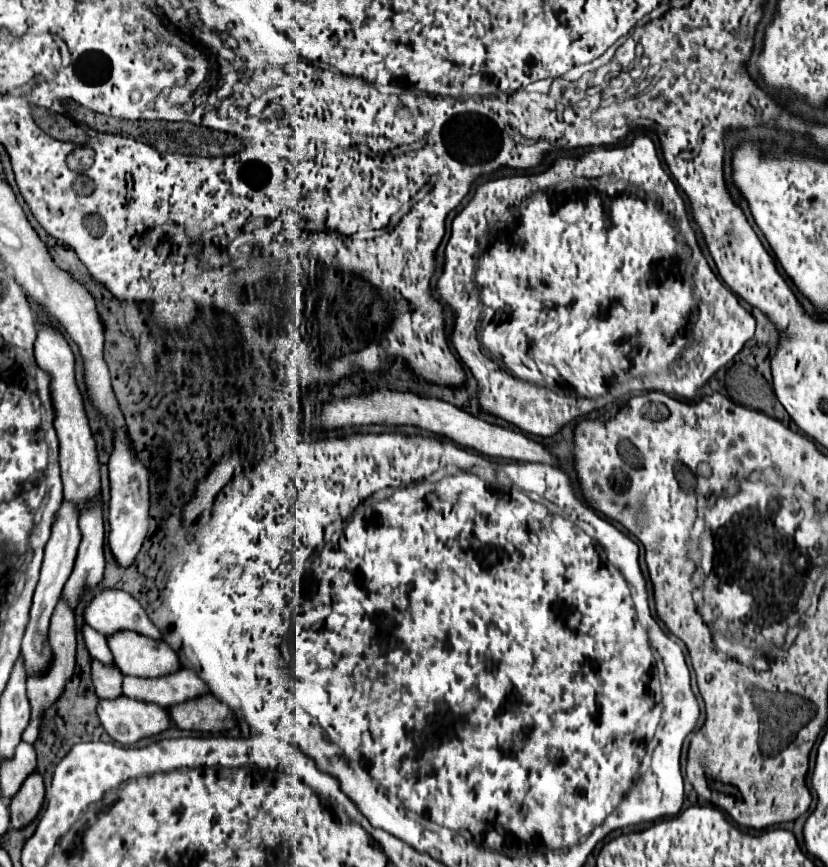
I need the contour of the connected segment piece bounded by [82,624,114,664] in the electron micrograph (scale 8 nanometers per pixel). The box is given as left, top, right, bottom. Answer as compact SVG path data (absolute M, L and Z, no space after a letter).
M88 624L82 626L82 636L84 636L84 642L86 642L86 648L90 652L92 658L100 660L102 664L112 664L112 654L110 654L110 648L106 644L106 636L102 636L100 632L96 632L94 628L90 628Z

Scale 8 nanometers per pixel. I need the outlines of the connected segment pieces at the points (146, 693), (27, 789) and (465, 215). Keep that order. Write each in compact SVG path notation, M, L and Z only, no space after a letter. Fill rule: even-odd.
M180 668L160 678L124 676L122 692L130 698L138 698L144 702L160 704L162 708L170 708L172 704L186 702L194 696L208 692L208 686L192 670Z
M32 772L12 796L8 808L10 808L10 824L12 828L22 828L28 822L34 820L40 806L44 802L44 782L38 772Z
M646 134L634 136L634 140L624 148L614 146L614 148L604 150L604 146L598 146L598 148L590 148L590 152L584 152L580 156L560 156L552 162L552 166L546 172L540 172L540 174L512 174L512 176L502 176L502 178L494 178L494 180L480 184L476 188L476 194L472 196L472 200L466 204L466 208L452 220L452 234L450 234L450 240L444 250L444 268L436 282L436 290L438 290L440 300L446 302L454 312L452 344L460 356L460 362L470 370L470 374L476 380L480 408L488 414L504 418L506 422L518 426L522 432L536 434L536 436L554 436L568 422L590 414L598 406L604 406L610 400L606 394L610 394L610 390L614 390L614 386L622 384L624 380L634 378L634 374L638 370L642 370L638 376L656 376L658 378L662 372L668 372L668 368L676 360L680 360L678 366L682 366L682 368L676 368L676 380L674 382L662 380L662 376L660 376L656 382L656 378L654 378L652 390L662 390L676 398L694 400L698 388L716 370L720 370L724 364L728 364L744 348L744 344L754 336L754 328L756 328L752 314L746 308L742 308L732 290L726 285L722 286L716 280L716 276L712 274L712 270L698 246L696 230L690 224L686 204L684 204L676 184L672 182L672 178L664 172L662 162L658 158L656 144ZM648 192L660 196L664 208L674 212L674 216L678 216L678 220L684 220L684 236L680 236L680 228L676 228L676 218L668 216L668 212L664 212L664 208L660 208L660 200L656 200L656 196L648 196ZM684 256L694 262L694 268L696 268L694 282L692 282L692 278L690 280L684 278L684 264L682 264L682 268L676 264L676 260L684 260Z

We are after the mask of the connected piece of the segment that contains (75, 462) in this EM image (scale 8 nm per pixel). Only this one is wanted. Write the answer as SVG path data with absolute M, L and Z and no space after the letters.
M38 320L38 336L34 344L34 358L36 364L48 372L52 380L52 406L56 408L54 428L60 440L60 468L62 468L62 482L64 482L64 498L74 502L78 510L82 504L100 492L100 472L98 472L98 458L96 458L96 444L88 428L86 412L82 394L74 380L74 356L72 350L56 324L48 324L48 320Z

